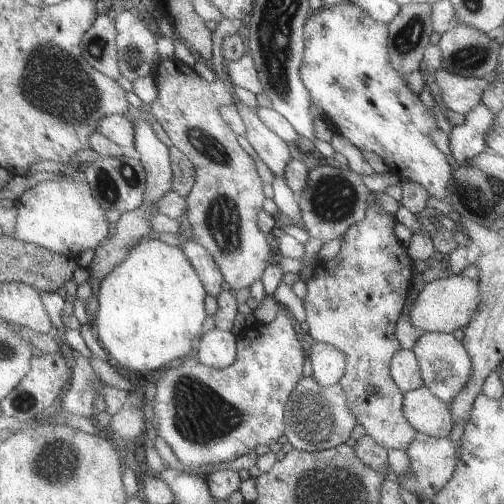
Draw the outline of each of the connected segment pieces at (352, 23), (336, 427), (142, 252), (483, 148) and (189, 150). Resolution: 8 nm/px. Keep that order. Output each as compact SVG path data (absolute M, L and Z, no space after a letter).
M343 2L337 6L325 6L323 10L311 14L305 36L307 50L305 64L301 68L301 78L313 94L313 106L321 110L329 126L341 132L345 138L349 138L357 148L379 154L393 174L401 176L403 180L421 182L429 190L431 198L443 200L447 184L449 180L453 180L455 170L449 164L447 154L443 154L433 142L433 138L429 138L435 130L439 130L433 110L429 110L423 104L419 94L411 92L411 88L405 82L405 76L397 72L397 68L391 64L389 24L375 20L369 12L365 12L361 6L353 2Z
M303 378L299 386L293 390L291 400L287 402L287 440L295 450L303 452L323 452L333 450L337 446L343 446L351 434L353 428L359 424L355 412L349 406L349 396L343 388L343 384L323 386L317 378Z
M149 238L99 288L101 310L97 312L97 332L109 358L117 368L129 372L157 372L169 368L177 358L187 358L193 342L201 338L205 314L205 284L181 246L169 246L159 238Z
M475 106L467 116L463 126L455 126L451 130L451 152L453 158L461 168L467 168L469 162L487 152L487 130L493 126L497 116L491 112L489 106Z
M167 58L167 62L161 62L155 72L155 84L159 90L159 98L151 104L151 112L155 114L157 122L161 122L163 130L169 134L173 146L181 148L195 164L197 168L197 184L189 194L189 222L193 226L193 240L203 244L207 250L213 252L217 264L223 268L227 284L233 288L233 292L239 292L241 288L251 288L257 280L263 278L267 272L267 266L271 264L271 248L267 236L259 228L259 212L263 210L265 202L265 182L261 180L257 172L257 162L241 148L237 134L233 128L223 120L221 106L229 106L235 100L235 92L227 88L227 84L221 78L215 78L213 82L203 80L195 68L179 62L177 58Z

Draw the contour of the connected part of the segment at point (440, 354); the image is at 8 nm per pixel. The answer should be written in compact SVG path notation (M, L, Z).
M429 332L417 342L415 354L423 370L425 388L431 388L431 392L435 392L447 404L453 404L453 400L465 390L465 386L473 376L473 360L471 360L471 354L467 352L467 346L459 342L453 334Z

